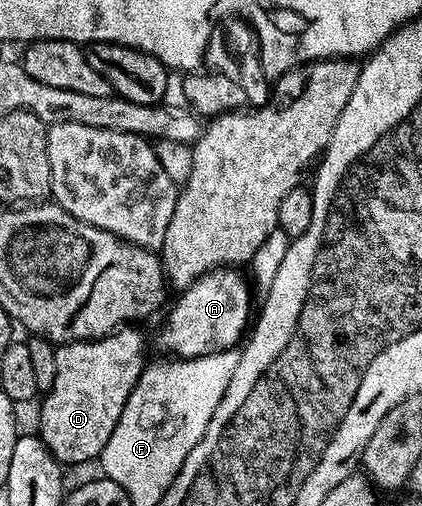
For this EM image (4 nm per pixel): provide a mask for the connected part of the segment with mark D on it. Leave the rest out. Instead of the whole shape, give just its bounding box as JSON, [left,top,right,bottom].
[39,326,147,464]

